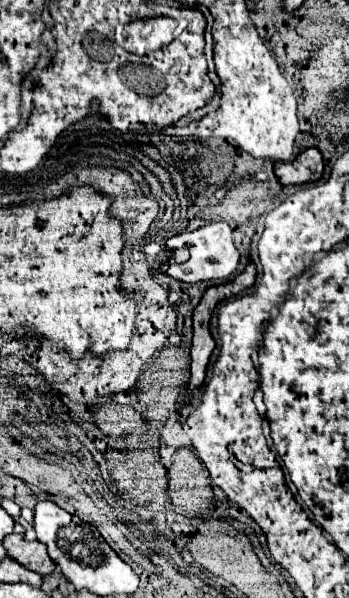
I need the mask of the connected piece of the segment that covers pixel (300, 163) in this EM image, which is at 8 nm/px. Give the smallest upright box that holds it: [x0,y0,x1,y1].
[275,149,323,185]

